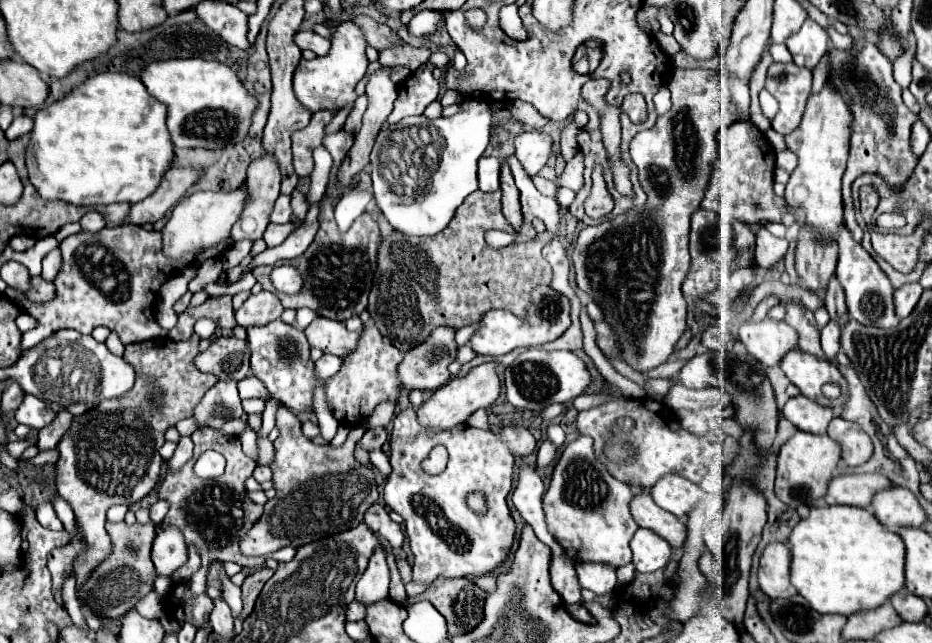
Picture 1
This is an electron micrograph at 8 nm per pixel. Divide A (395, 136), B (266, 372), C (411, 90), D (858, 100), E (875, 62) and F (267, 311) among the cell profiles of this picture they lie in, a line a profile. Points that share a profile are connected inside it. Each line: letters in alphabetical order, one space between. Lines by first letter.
A
B
C
D E
F

